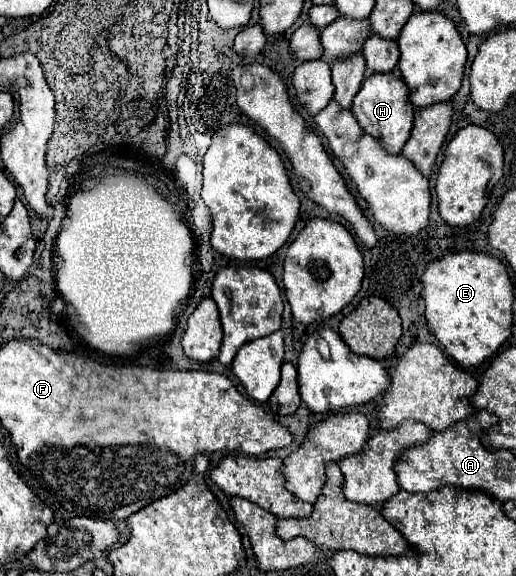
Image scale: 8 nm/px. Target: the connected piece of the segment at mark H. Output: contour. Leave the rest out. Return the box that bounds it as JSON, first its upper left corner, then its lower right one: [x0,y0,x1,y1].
[352,73,414,155]

